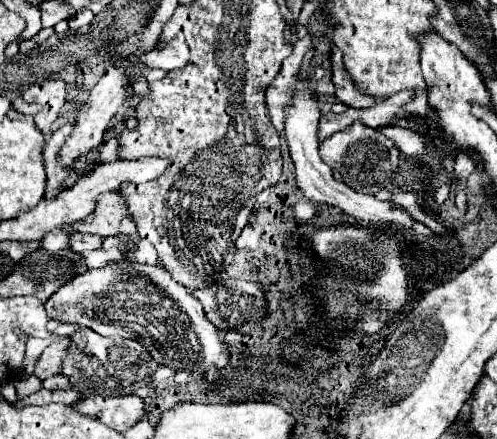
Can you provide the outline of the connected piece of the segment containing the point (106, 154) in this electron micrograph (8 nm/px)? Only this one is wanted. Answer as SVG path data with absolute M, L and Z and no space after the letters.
M112 138L105 142L100 148L100 155L94 159L94 162L106 163L119 160L116 155L116 138Z

